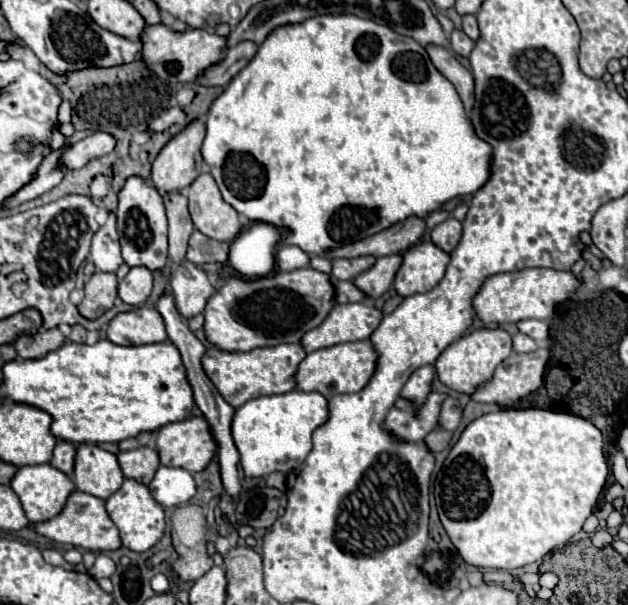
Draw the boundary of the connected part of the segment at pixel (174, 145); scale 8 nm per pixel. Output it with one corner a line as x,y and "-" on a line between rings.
196,118
160,150
160,154
152,162
152,184
160,192
180,192
200,174
198,164
202,164
200,146
202,146
202,140
204,140
204,132
206,132
204,122
200,118

